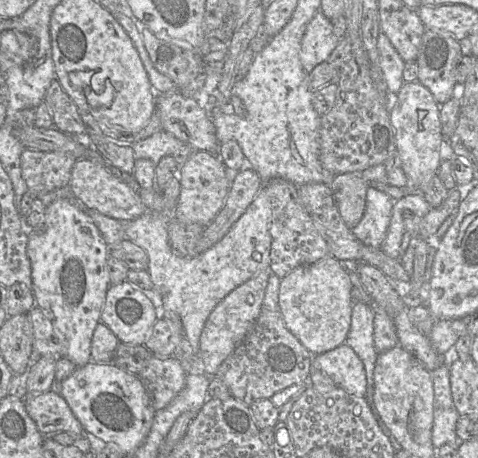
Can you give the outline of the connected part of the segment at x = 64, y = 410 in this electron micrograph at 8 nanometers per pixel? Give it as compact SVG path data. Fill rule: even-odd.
M57 391L27 394L24 405L37 429L44 436L57 432L69 432L77 436L85 434L83 426Z

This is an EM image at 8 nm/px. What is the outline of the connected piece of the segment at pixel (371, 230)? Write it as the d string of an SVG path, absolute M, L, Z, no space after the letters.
M372 189L367 191L367 208L365 212L365 216L360 220L360 222L351 229L351 232L365 245L371 246L377 249L380 249L387 234L388 226L390 223L390 218L392 214L392 209L394 203L399 199L393 199L388 194L386 194L384 191L381 191L379 189Z

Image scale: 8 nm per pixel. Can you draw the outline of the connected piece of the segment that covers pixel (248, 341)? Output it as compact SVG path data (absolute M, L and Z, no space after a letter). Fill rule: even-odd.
M261 310L254 326L241 343L220 365L215 375L229 387L232 397L250 406L257 400L270 399L275 393L299 383L307 383L313 354L288 330L280 311Z

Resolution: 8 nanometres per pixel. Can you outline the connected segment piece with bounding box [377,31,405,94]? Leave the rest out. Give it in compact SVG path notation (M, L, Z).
M381 31L377 40L379 68L385 79L389 93L397 93L404 84L402 72L404 61L398 55L389 39Z

